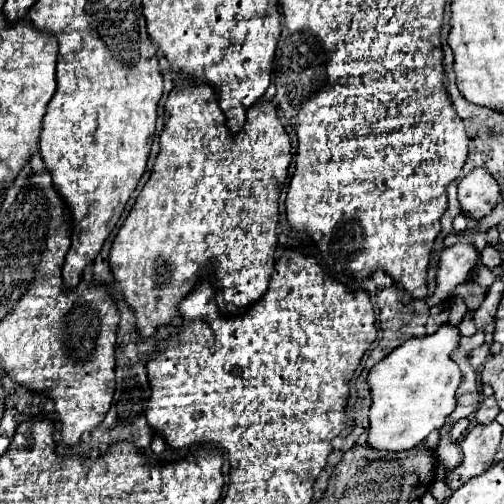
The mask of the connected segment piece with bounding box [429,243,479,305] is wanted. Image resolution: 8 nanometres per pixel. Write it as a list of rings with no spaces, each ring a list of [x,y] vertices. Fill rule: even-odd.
[[[457,243],[453,247],[445,247],[439,257],[437,289],[429,297],[429,305],[437,305],[443,299],[453,297],[453,287],[467,279],[477,261],[479,261],[479,251],[471,243]]]

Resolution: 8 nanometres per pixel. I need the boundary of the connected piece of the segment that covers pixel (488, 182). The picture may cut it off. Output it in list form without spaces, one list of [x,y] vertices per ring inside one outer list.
[[[485,167],[473,169],[459,183],[461,209],[473,219],[481,219],[489,215],[491,209],[499,203],[499,199],[501,199],[499,183]]]

